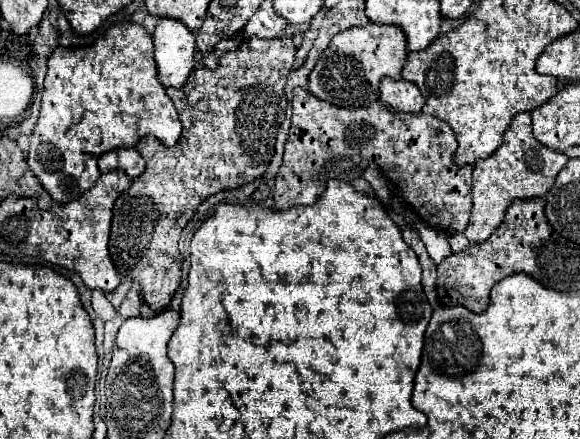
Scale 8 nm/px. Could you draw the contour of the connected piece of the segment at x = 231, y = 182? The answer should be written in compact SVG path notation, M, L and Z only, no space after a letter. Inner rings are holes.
M290 38L244 40L238 50L224 52L214 70L194 70L188 78L186 88L168 88L168 96L172 98L182 122L182 136L174 148L165 147L153 136L146 136L136 144L136 150L146 160L146 170L142 172L142 176L138 176L138 180L132 180L126 196L122 194L122 198L118 198L118 202L114 204L108 248L118 274L124 278L132 278L140 284L142 302L148 304L154 312L168 308L176 288L180 286L182 260L178 252L178 236L188 220L196 214L196 208L206 198L222 190L240 188L266 174L268 164L274 156L276 134L288 106L284 96L284 84L294 64L294 52L296 50ZM124 200L146 200L152 204L128 204Z

